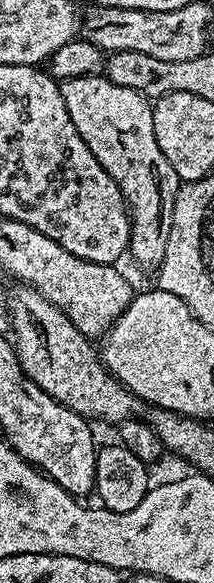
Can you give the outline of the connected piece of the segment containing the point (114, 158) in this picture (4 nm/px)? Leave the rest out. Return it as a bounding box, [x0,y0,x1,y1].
[60,74,179,267]

